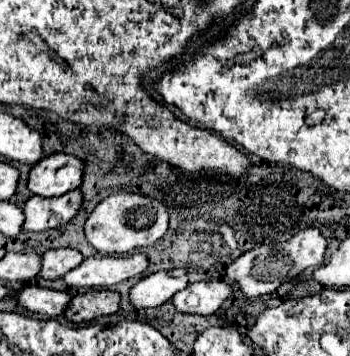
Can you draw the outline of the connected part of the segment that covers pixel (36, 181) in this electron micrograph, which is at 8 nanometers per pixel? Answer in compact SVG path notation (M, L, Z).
M51 154L39 160L29 174L29 190L37 196L63 196L81 186L83 160L69 154Z

